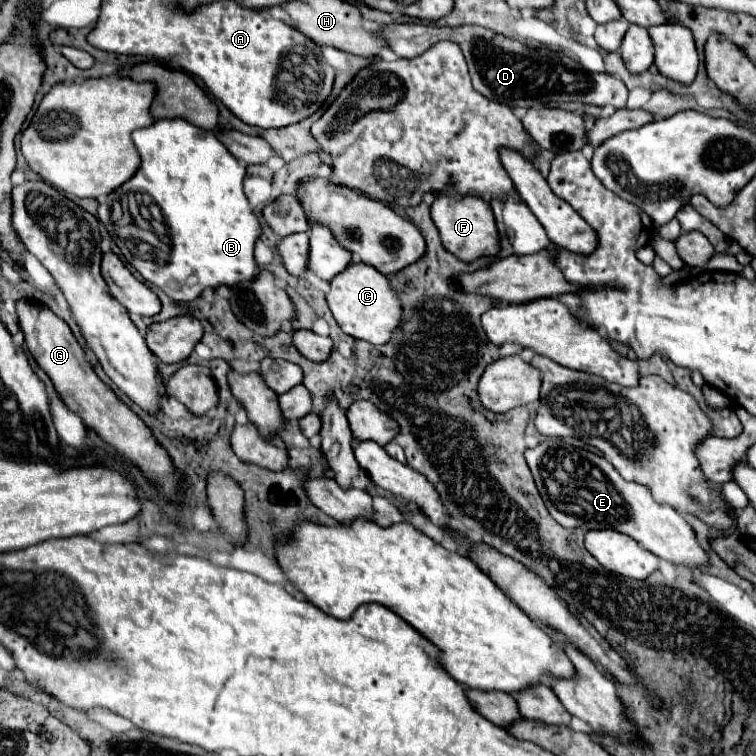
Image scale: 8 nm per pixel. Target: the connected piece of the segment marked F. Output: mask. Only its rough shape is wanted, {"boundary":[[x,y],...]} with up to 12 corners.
{"boundary":[[436,192],[430,214],[464,262],[500,250],[490,202]]}

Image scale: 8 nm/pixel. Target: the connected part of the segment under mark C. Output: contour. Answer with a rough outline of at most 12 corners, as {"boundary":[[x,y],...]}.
{"boundary":[[352,260],[326,300],[342,332],[388,342],[402,304],[388,278]]}

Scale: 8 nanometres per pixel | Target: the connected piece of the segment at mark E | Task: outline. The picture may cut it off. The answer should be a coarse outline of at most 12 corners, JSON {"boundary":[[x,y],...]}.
{"boundary":[[524,452],[550,516],[704,568],[692,526],[604,458]]}

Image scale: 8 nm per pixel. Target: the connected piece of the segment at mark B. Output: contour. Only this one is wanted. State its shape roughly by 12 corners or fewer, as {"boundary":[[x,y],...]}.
{"boundary":[[184,118],[132,132],[170,264],[128,262],[176,302],[250,280],[246,168]]}

